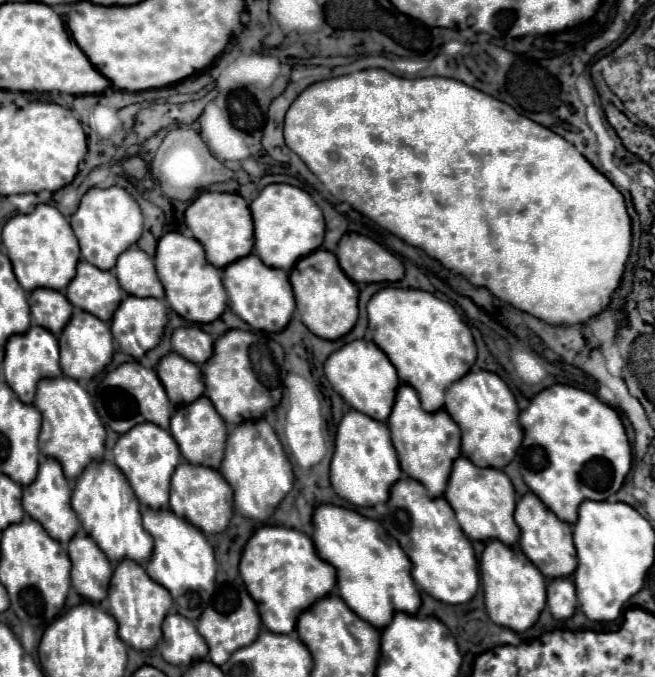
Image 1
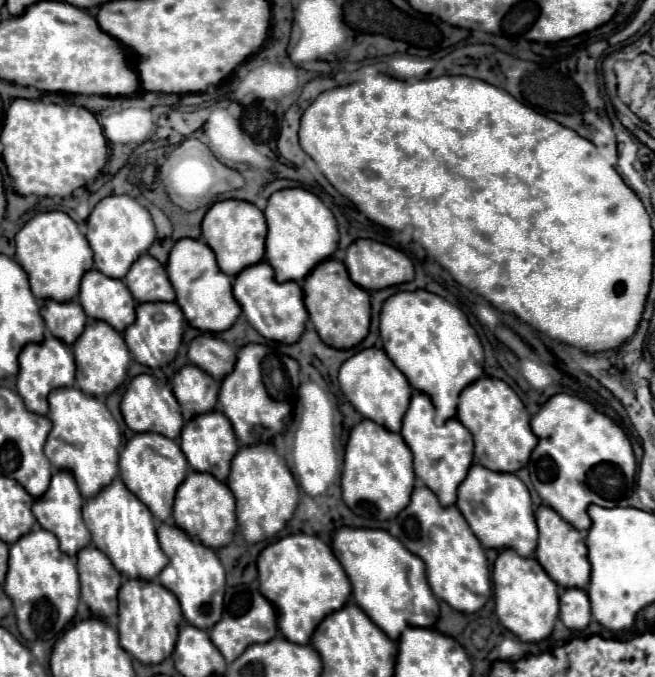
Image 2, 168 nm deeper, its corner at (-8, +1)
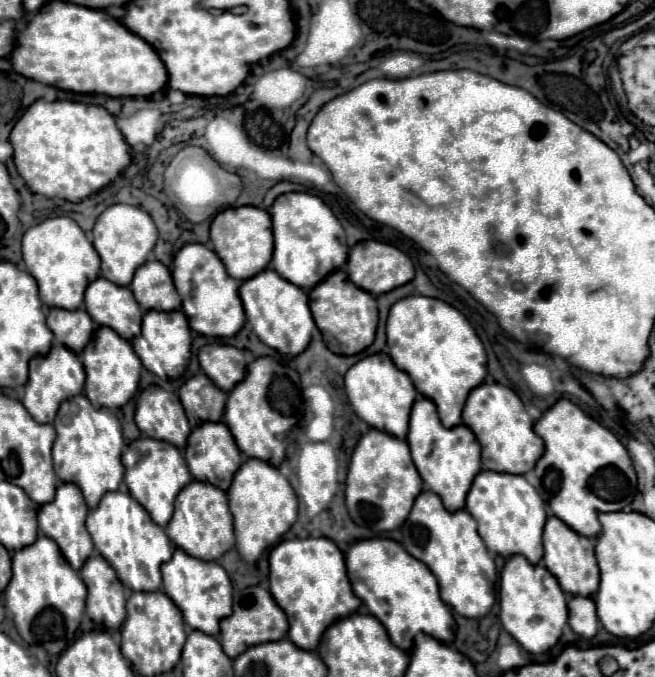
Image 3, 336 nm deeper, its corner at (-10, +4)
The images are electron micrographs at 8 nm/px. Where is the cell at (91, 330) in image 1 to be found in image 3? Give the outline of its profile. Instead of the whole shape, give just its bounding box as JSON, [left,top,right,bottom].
[81,326,143,408]

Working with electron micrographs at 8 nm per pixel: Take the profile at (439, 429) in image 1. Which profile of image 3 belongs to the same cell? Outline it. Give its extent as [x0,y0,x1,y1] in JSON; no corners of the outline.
[407,398,481,512]

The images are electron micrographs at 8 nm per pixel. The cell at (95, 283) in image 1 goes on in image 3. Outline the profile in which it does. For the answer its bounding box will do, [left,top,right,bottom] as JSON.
[85,278,143,340]

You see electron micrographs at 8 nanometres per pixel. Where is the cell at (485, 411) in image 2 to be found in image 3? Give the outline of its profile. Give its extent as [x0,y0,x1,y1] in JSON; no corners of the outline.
[463,384,543,474]

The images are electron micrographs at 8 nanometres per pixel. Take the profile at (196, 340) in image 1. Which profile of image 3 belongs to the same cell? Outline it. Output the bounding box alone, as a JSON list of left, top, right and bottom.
[199,344,247,392]

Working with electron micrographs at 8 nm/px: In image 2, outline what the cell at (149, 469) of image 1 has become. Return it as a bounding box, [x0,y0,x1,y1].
[119,433,189,521]

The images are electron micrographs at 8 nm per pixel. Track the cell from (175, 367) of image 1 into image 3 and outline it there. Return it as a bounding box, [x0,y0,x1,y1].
[179,374,227,428]

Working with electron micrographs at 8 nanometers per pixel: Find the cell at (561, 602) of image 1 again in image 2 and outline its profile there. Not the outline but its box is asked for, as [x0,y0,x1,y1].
[559,589,591,629]

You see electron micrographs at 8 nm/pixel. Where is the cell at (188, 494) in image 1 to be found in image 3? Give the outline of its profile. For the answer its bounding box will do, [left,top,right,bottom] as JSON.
[167,480,235,560]

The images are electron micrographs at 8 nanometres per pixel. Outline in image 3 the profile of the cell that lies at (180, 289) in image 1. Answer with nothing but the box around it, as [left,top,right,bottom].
[173,244,245,338]

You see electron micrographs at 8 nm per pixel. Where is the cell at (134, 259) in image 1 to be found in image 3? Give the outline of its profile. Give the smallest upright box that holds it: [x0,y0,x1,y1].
[131,260,181,312]

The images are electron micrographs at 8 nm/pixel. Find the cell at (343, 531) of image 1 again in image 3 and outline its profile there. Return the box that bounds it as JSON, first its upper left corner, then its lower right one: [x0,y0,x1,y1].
[345,538,457,652]

